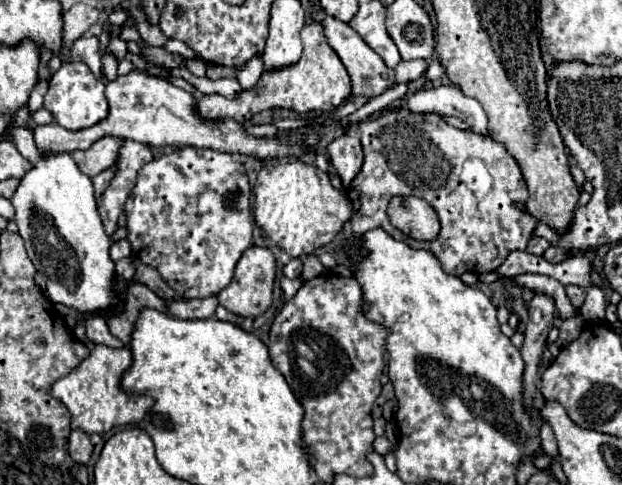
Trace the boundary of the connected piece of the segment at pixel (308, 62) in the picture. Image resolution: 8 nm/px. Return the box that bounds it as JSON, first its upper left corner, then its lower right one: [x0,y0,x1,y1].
[198,23,350,123]

